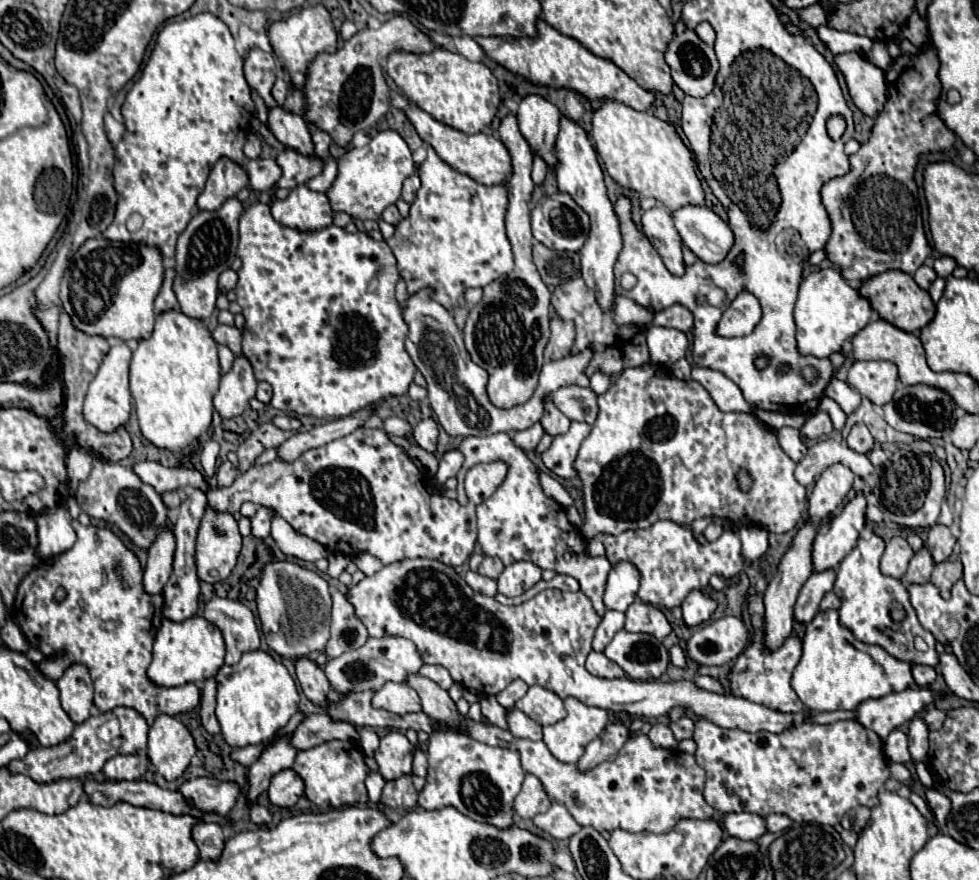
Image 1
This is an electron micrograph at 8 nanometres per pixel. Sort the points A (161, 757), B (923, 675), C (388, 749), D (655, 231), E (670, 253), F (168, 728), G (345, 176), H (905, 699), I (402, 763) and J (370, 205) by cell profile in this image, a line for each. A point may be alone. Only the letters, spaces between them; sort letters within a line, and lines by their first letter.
A F
B
C I
D E
G J
H

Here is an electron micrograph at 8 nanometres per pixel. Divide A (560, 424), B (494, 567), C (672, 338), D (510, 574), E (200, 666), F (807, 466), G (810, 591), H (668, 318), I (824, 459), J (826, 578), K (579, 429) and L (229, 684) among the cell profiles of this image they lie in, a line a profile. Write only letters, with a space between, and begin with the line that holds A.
A
B
C
D
E
F I
G J
H
K
L

